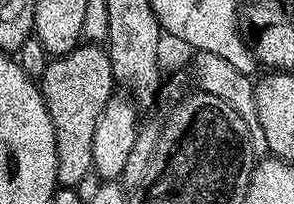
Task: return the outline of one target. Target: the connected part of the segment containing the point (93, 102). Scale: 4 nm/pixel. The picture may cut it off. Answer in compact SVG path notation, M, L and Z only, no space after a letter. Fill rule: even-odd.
M80 43L73 51L60 53L48 60L42 77L37 81L43 102L49 111L49 119L53 119L53 135L57 139L57 179L63 187L75 187L93 170L93 131L97 128L97 119L101 119L101 111L105 111L105 103L116 92L117 82L113 75L111 60L102 44L86 45Z

